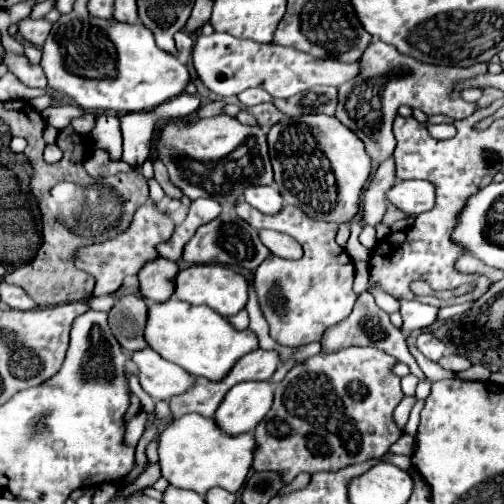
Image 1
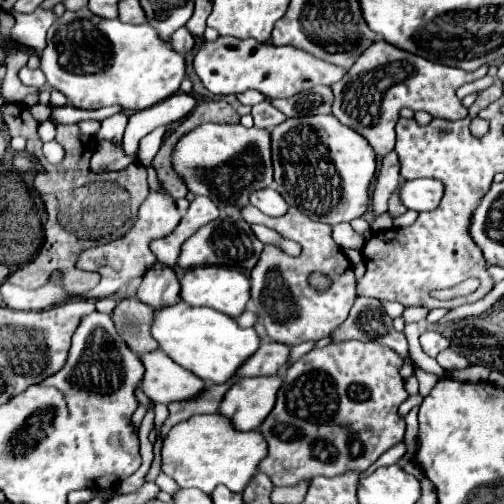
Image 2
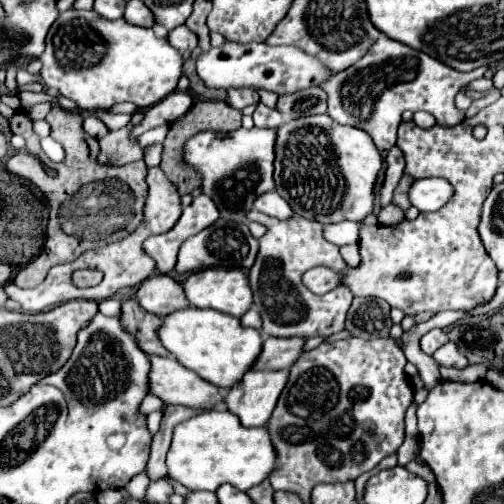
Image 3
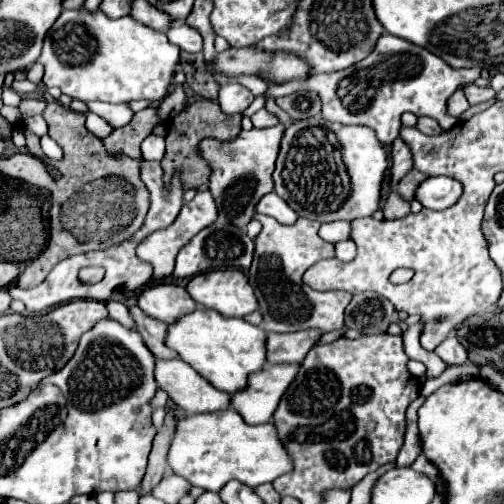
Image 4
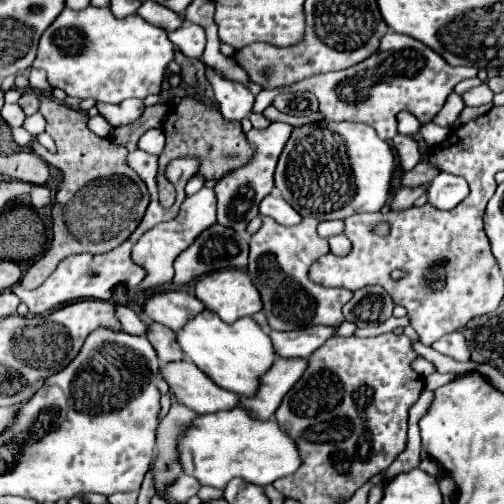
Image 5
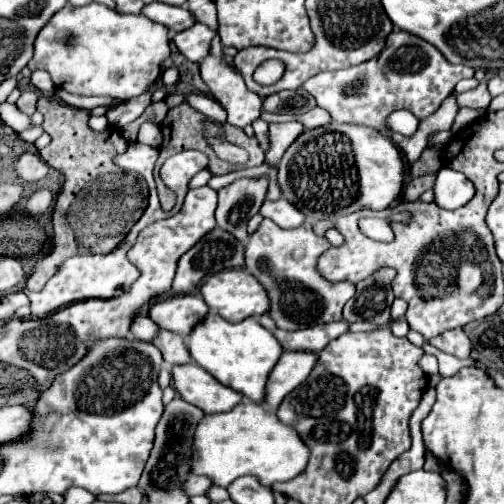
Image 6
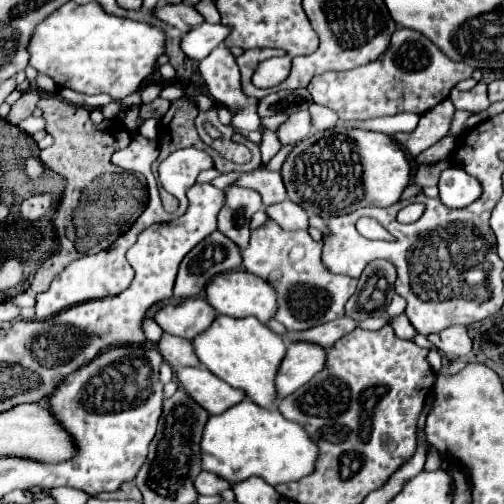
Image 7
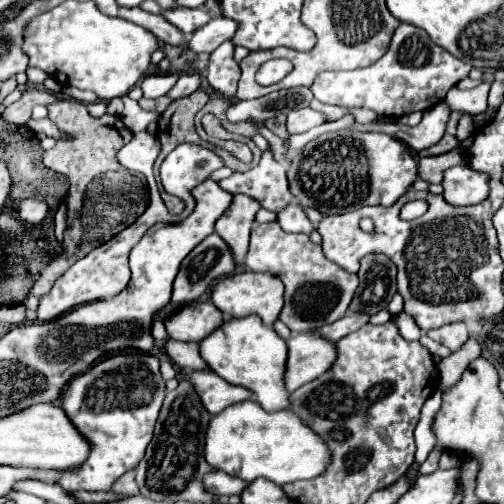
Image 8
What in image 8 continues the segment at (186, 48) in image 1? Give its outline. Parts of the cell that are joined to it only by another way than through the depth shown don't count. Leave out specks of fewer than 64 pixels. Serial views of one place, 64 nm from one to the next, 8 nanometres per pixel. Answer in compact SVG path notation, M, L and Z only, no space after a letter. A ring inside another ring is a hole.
M212 18L208 24L204 24L202 28L198 28L190 38L188 38L188 48L198 56L198 58L206 58L210 56L222 42L230 40L236 32L236 22L228 20L228 18Z

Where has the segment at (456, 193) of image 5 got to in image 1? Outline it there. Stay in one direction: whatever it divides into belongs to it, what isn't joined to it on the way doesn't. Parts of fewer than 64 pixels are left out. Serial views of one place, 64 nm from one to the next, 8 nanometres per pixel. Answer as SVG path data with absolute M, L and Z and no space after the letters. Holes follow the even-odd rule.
M404 180L396 182L386 192L386 202L394 204L406 216L418 216L434 206L434 188L426 180Z

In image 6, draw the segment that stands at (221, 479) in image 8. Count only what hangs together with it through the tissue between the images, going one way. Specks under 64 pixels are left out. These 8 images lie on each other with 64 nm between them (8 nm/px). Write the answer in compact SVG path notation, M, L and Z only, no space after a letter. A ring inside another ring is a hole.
M190 476L184 482L184 494L188 496L196 496L196 494L204 494L208 488L212 486L212 482L208 478L200 478L200 476Z

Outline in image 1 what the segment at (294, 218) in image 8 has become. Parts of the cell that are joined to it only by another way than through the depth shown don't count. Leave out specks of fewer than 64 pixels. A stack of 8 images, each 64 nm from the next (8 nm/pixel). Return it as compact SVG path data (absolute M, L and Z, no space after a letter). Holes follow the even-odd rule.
M248 186L244 190L244 200L264 214L276 214L282 210L282 196L272 186Z

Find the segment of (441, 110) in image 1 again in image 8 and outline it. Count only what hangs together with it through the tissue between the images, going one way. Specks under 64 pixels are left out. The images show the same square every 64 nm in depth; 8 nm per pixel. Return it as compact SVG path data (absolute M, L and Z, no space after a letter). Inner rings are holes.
M400 24L392 36L388 52L368 68L350 72L324 72L312 84L312 94L324 104L334 104L346 110L366 108L378 116L398 118L412 112L424 112L444 100L446 92L468 76L470 64L456 60L444 48L432 44L426 32L416 26Z

